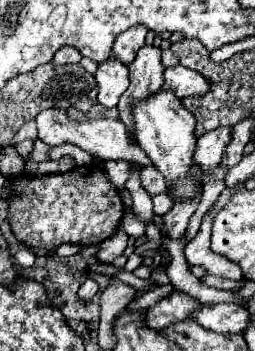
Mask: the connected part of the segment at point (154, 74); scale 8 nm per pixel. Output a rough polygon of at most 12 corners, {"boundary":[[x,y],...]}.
{"boundary":[[144,44],[128,64],[130,86],[118,102],[120,120],[132,130],[132,100],[162,86],[162,50]]}

